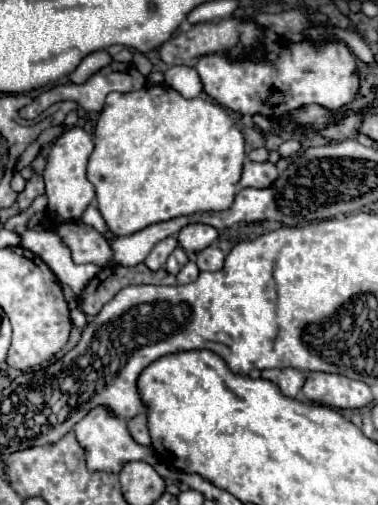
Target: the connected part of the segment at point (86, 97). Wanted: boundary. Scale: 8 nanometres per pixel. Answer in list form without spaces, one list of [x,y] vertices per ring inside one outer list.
[[[113,62],[113,64],[105,66],[103,70],[95,72],[85,84],[59,84],[59,86],[53,86],[53,88],[41,92],[29,106],[25,106],[19,114],[21,114],[21,118],[33,120],[33,118],[37,118],[43,110],[47,110],[51,104],[61,102],[61,100],[75,100],[83,110],[101,112],[107,94],[111,94],[111,92],[133,92],[133,90],[139,90],[139,88],[143,88],[143,86],[145,86],[145,78],[139,74],[137,68],[133,68],[133,64]]]

